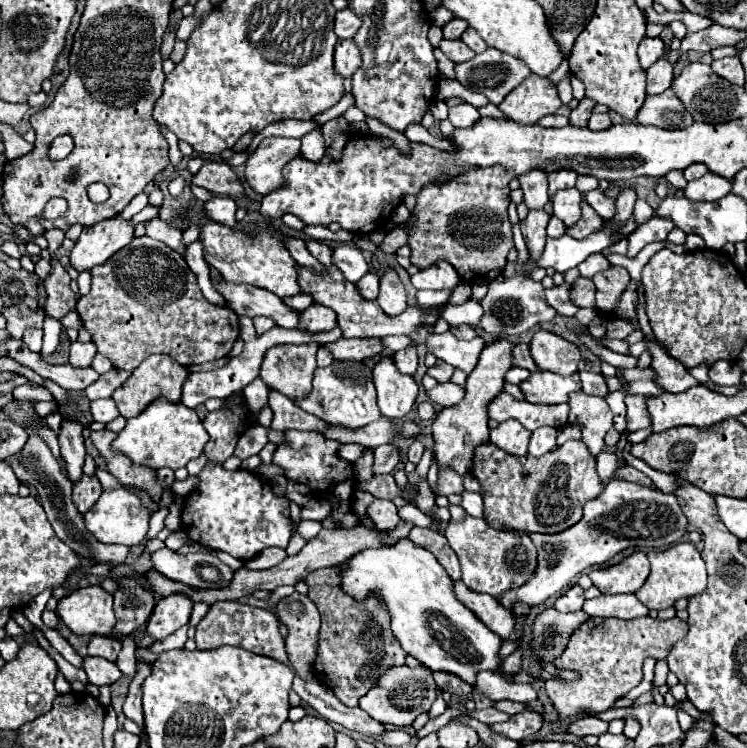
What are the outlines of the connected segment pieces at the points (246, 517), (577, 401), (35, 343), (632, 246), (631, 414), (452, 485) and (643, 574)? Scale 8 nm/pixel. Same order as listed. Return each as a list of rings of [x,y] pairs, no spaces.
[[[207,464],[201,470],[199,478],[201,478],[201,484],[193,494],[187,496],[185,506],[183,506],[183,514],[181,514],[183,530],[189,534],[189,538],[193,542],[197,542],[205,548],[211,548],[211,550],[223,550],[239,560],[251,560],[269,546],[287,548],[289,504],[287,504],[287,498],[277,498],[273,494],[271,484],[267,480],[261,480],[259,476],[255,476],[253,472],[247,472],[247,470],[225,472],[223,466],[219,466],[219,464]]]
[[[573,392],[573,396],[569,396],[569,408],[569,424],[577,422],[581,426],[581,442],[589,448],[591,456],[597,458],[605,448],[605,434],[613,428],[613,414],[609,412],[605,398]]]
[[[31,328],[23,334],[23,342],[29,346],[31,352],[39,352],[41,350],[41,336],[43,336],[43,330]]]
[[[655,216],[653,220],[645,222],[643,226],[639,226],[627,240],[629,240],[629,250],[627,256],[635,256],[641,248],[645,248],[649,242],[657,242],[657,240],[665,240],[667,234],[675,228],[675,224],[671,224],[667,218],[659,218]]]
[[[629,394],[627,396],[625,404],[627,404],[627,430],[629,432],[651,426],[651,418],[647,410],[649,398],[651,398],[649,394]]]
[[[439,470],[439,484],[437,484],[437,492],[441,496],[451,496],[451,494],[463,494],[463,478],[457,476],[457,472],[441,472]]]
[[[633,552],[615,566],[591,570],[589,578],[603,594],[633,594],[649,576],[649,560],[645,552]]]

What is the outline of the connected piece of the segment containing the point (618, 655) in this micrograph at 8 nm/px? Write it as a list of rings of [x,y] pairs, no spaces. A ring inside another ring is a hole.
[[[651,616],[621,620],[621,618],[589,618],[569,640],[569,646],[557,660],[557,668],[571,668],[581,672],[577,682],[565,682],[553,676],[545,682],[545,692],[553,702],[559,720],[575,720],[585,716],[585,710],[605,712],[617,698],[631,692],[643,678],[641,666],[647,656],[665,658],[677,640],[687,634],[687,622],[679,618],[655,620]]]

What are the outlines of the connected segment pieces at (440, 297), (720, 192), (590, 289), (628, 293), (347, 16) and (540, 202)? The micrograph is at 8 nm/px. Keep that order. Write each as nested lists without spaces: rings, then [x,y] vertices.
[[[421,290],[415,294],[415,302],[417,302],[417,306],[439,306],[439,304],[447,304],[449,294],[451,294],[451,290],[449,292],[425,292],[425,290]]]
[[[707,172],[705,176],[691,180],[685,186],[685,196],[691,202],[715,202],[721,196],[729,194],[731,180],[725,180],[723,176],[715,176],[713,172]]]
[[[579,278],[575,284],[573,284],[573,302],[577,302],[581,308],[597,308],[595,306],[595,284],[591,280],[585,280],[585,278]]]
[[[631,280],[631,284],[627,286],[627,290],[623,292],[623,296],[621,296],[621,302],[619,302],[619,306],[617,306],[617,316],[621,316],[621,318],[627,318],[627,320],[633,320],[635,324],[637,324],[637,316],[635,316],[635,290],[637,290],[637,284]]]
[[[345,8],[345,10],[337,12],[333,32],[337,34],[339,40],[349,40],[349,38],[355,36],[355,32],[359,30],[359,26],[361,26],[361,18],[357,18],[355,12],[351,12],[349,8]]]
[[[529,172],[519,178],[521,190],[525,194],[525,204],[529,210],[543,210],[549,202],[547,196],[547,176],[545,172]]]

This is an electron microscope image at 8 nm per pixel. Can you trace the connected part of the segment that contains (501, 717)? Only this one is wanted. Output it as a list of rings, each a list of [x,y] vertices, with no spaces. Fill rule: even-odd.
[[[488,707],[477,712],[477,720],[485,723],[503,723],[509,720],[510,715],[505,714],[504,712],[498,711],[493,707]]]

